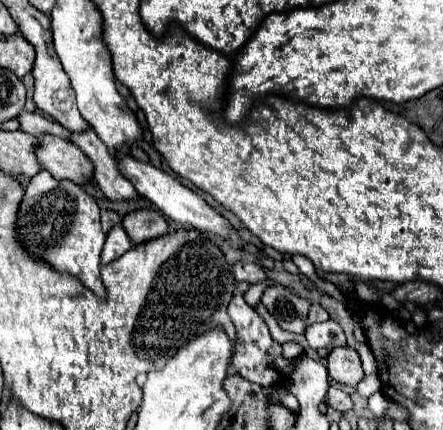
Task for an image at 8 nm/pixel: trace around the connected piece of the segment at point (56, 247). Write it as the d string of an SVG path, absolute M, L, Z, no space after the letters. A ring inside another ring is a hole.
M45 169L31 177L29 185L25 187L25 195L17 213L17 237L25 251L45 261L55 271L79 279L89 291L93 291L101 299L107 297L99 277L101 263L109 265L131 249L131 239L121 225L113 227L107 233L105 241L105 233L101 231L99 221L99 205L81 185L71 181L59 181Z

